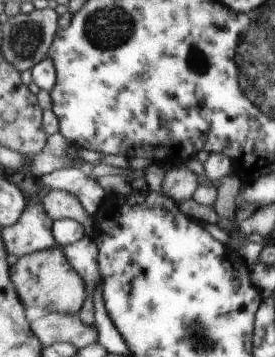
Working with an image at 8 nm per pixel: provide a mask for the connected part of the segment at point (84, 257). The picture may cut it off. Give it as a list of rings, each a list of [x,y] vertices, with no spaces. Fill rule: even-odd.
[[[88,235],[80,241],[64,248],[65,254],[86,281],[87,301],[84,302],[83,309],[78,313],[80,317],[90,325],[96,323],[96,309],[94,309],[94,295],[98,285],[102,285],[101,269],[99,264],[99,245]]]

